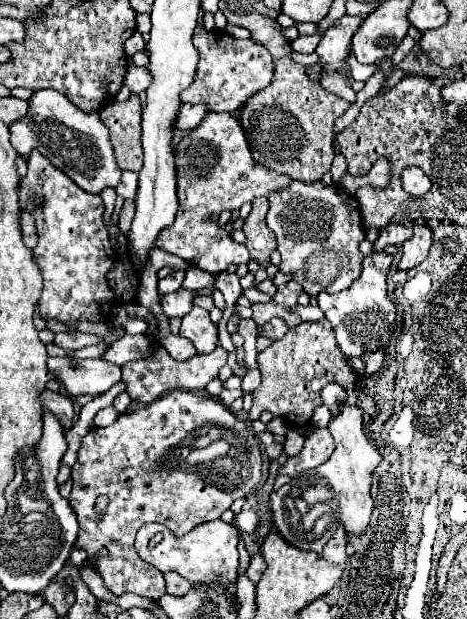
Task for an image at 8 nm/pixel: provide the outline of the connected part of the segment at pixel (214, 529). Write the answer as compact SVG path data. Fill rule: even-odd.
M222 519L202 523L182 537L176 537L170 529L166 529L166 525L160 523L146 523L136 535L136 549L144 561L154 565L162 573L166 571L180 573L192 585L202 581L214 581L214 579L236 581L236 565L238 565L236 545L238 545L238 529L230 523L224 523ZM156 533L162 533L162 541L154 549L148 549L148 541Z

